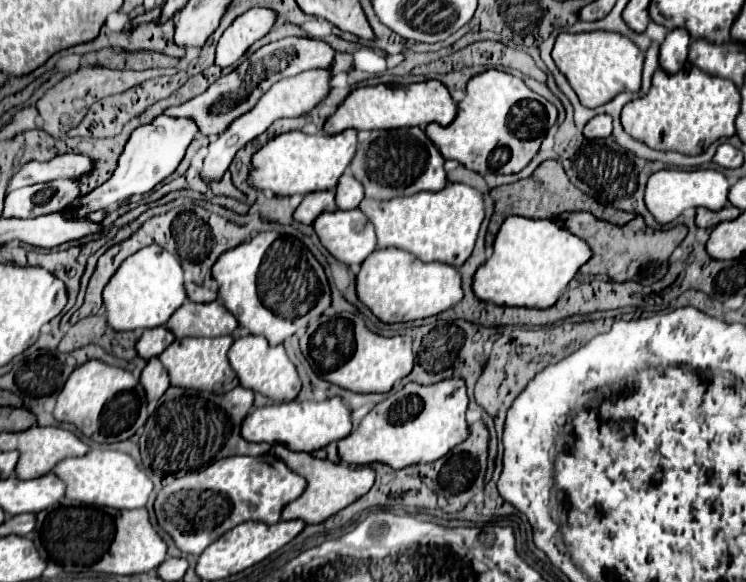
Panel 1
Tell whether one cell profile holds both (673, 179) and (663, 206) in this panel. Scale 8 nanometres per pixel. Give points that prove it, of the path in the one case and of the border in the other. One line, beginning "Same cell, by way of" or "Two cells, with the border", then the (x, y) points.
Same cell, by way of (670, 193)

